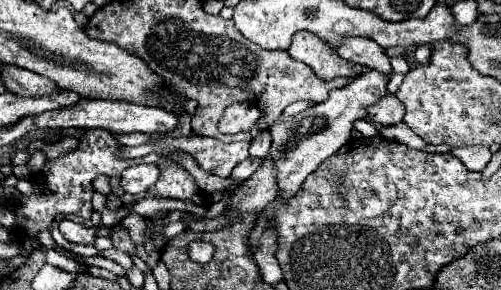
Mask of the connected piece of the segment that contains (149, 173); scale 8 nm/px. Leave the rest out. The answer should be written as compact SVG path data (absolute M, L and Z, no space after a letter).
M133 165L121 175L121 187L131 195L145 193L159 181L159 165Z

